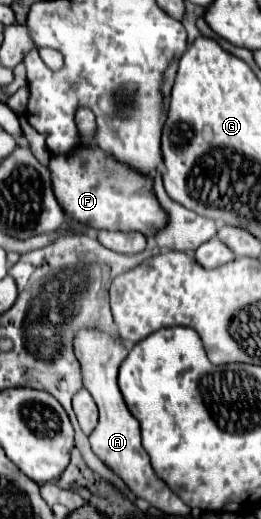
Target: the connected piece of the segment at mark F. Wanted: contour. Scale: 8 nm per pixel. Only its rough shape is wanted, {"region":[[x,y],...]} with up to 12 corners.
{"region":[[78,108],[80,146],[52,156],[62,210],[94,230],[168,224],[152,176],[98,148]]}

